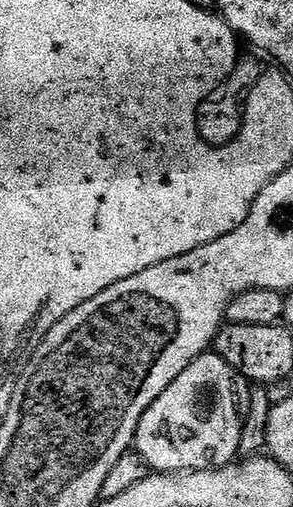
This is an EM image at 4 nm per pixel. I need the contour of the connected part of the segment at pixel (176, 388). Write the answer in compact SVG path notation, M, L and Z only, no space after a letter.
M209 350L200 356L142 414L134 441L134 451L148 463L153 473L166 472L204 472L208 468L225 468L237 459L239 440L245 417L242 415L242 396L240 400L241 381L231 366L215 351Z

